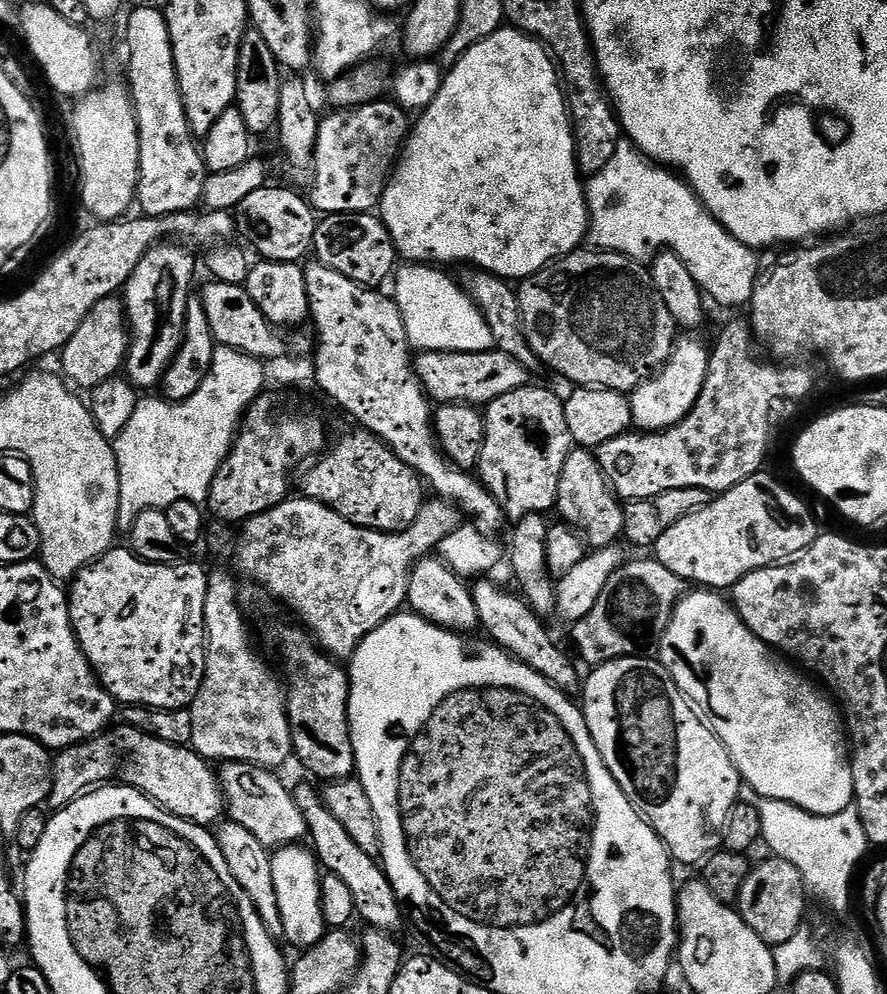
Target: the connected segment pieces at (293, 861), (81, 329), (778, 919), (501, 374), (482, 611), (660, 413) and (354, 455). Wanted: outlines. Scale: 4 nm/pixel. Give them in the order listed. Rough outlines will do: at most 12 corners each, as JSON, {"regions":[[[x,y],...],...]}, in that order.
{"regions":[[[307,847],[272,852],[283,939],[326,931],[320,864]],[[119,295],[102,298],[64,345],[77,389],[125,367],[128,318]],[[753,867],[740,917],[770,946],[805,927],[802,874]],[[420,352],[429,401],[487,406],[529,383],[510,354]],[[471,585],[480,628],[513,660],[569,694],[572,661],[523,595]],[[677,339],[663,370],[630,393],[640,432],[692,413],[709,345]],[[346,433],[303,495],[359,528],[405,532],[426,485],[383,440]]]}

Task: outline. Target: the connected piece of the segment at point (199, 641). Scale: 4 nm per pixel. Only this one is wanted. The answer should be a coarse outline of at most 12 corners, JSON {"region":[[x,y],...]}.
{"region":[[109,548],[71,581],[76,641],[121,705],[188,708],[205,565]]}

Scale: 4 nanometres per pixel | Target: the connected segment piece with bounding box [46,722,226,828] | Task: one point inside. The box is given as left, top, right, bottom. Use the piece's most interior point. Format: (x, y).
(174, 776)

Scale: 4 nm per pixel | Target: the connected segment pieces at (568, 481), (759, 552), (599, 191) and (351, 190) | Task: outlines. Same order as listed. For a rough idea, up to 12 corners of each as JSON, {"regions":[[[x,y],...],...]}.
{"regions":[[[573,447],[555,511],[589,549],[623,537],[624,504],[595,451]],[[764,475],[658,538],[689,585],[728,590],[807,552],[811,510]],[[621,139],[587,181],[588,235],[637,262],[678,254],[740,308],[758,256],[675,171]],[[395,101],[321,119],[310,203],[379,205],[410,131]]]}

